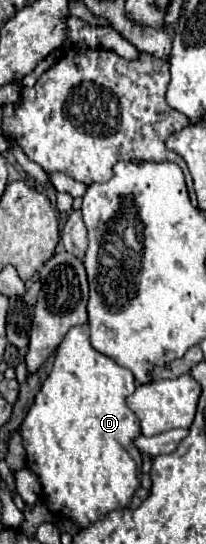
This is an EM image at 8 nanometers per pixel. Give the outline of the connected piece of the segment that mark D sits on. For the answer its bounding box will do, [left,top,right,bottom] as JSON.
[20,324,142,528]

